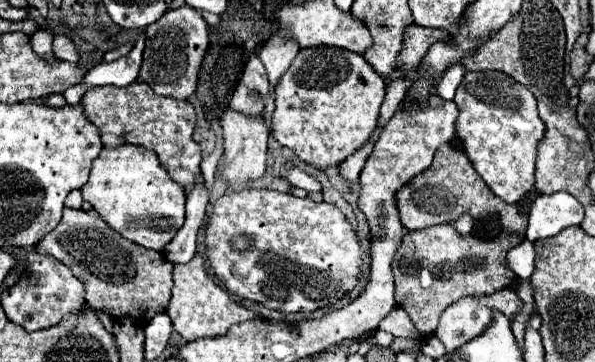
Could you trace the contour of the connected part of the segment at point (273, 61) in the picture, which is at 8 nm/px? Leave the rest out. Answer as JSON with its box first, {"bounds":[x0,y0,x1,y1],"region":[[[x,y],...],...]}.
{"bounds":[259,27,299,121],"region":[[[283,27],[279,29],[277,35],[273,35],[263,49],[259,51],[259,59],[263,61],[267,75],[269,75],[269,85],[271,85],[271,93],[269,93],[269,103],[265,109],[265,117],[267,121],[271,119],[271,113],[275,109],[275,87],[281,79],[281,75],[291,67],[291,61],[295,59],[295,55],[299,53],[299,45],[291,39],[289,31]]]}

